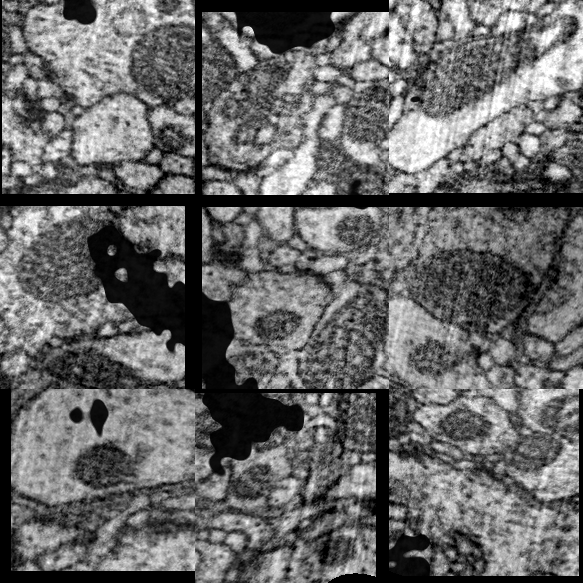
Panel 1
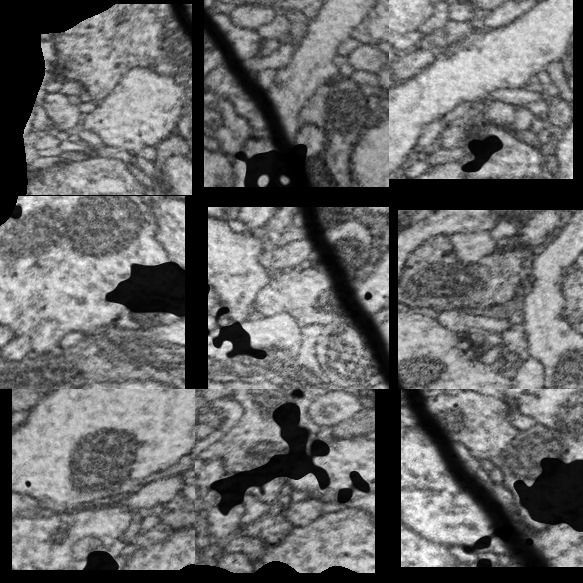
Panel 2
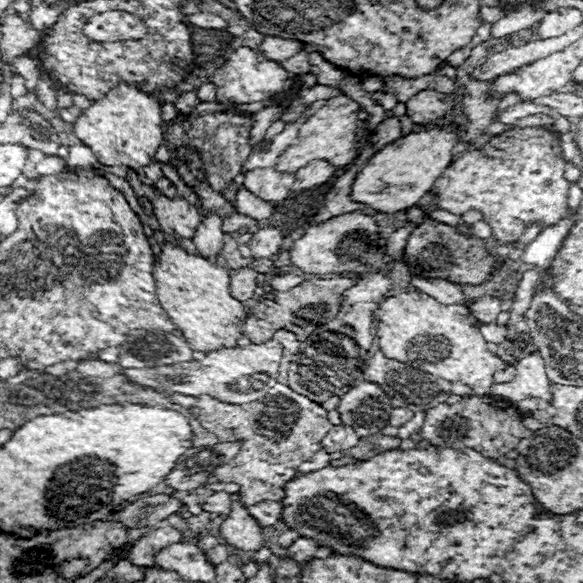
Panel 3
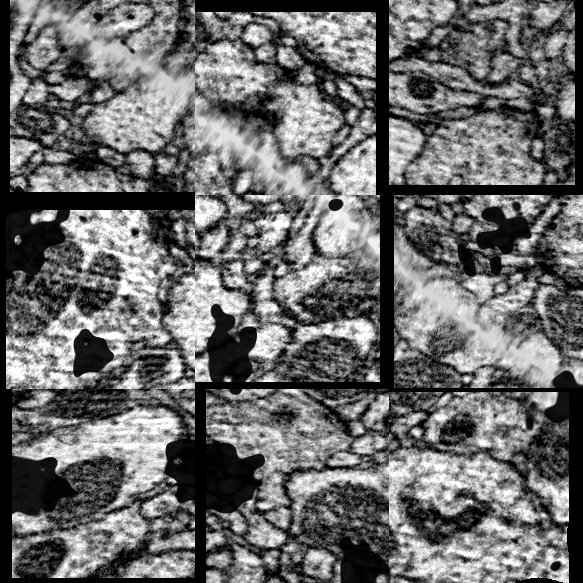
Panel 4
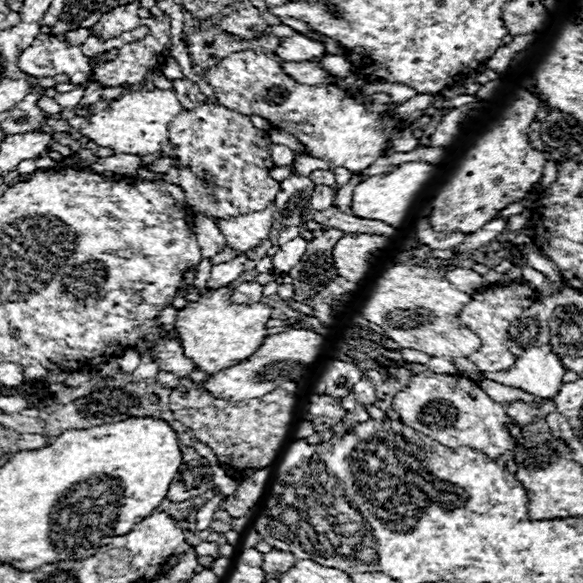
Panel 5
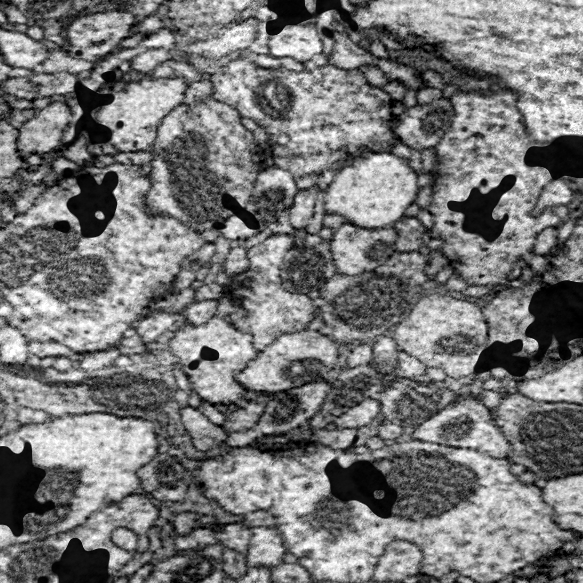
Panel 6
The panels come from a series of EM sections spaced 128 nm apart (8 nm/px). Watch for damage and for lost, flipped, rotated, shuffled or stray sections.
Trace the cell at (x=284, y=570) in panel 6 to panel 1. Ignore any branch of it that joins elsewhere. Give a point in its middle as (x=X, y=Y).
(x=329, y=522)

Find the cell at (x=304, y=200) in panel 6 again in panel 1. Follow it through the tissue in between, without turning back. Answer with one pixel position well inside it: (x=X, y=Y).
(x=332, y=126)

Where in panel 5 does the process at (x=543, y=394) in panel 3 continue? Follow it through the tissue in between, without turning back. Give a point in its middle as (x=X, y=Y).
(x=540, y=372)

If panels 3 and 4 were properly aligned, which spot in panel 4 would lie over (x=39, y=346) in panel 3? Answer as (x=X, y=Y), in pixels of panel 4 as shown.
(x=48, y=383)

